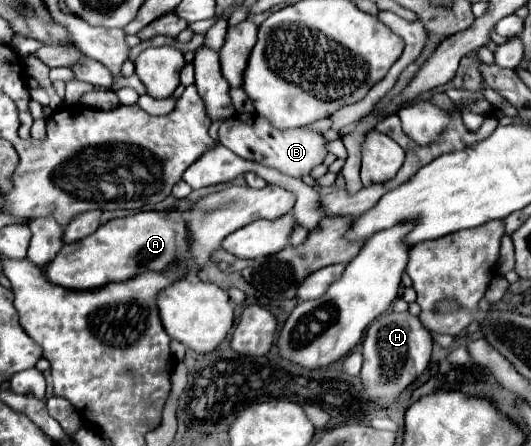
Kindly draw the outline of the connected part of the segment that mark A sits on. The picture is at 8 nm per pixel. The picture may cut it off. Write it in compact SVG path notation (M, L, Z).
M141 211L137 215L111 219L105 225L101 225L95 233L85 237L83 241L75 241L69 245L63 245L63 249L57 253L57 257L43 267L43 275L53 285L61 285L67 289L95 289L111 281L127 281L135 277L135 273L143 271L159 271L167 265L179 261L187 253L187 229L183 229L183 217L177 211Z

